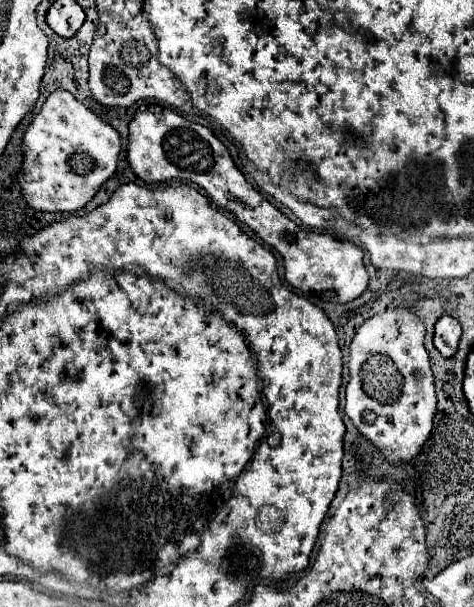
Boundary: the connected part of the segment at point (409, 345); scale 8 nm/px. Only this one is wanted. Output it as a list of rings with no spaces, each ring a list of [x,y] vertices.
[[[407,309],[383,311],[371,319],[367,319],[355,333],[351,341],[351,355],[349,355],[349,383],[347,383],[347,403],[345,415],[353,421],[359,433],[377,447],[383,459],[391,465],[409,463],[419,453],[433,429],[433,417],[437,409],[437,397],[433,387],[433,373],[429,365],[427,349],[423,347],[425,339],[425,325],[423,321],[409,313]]]

